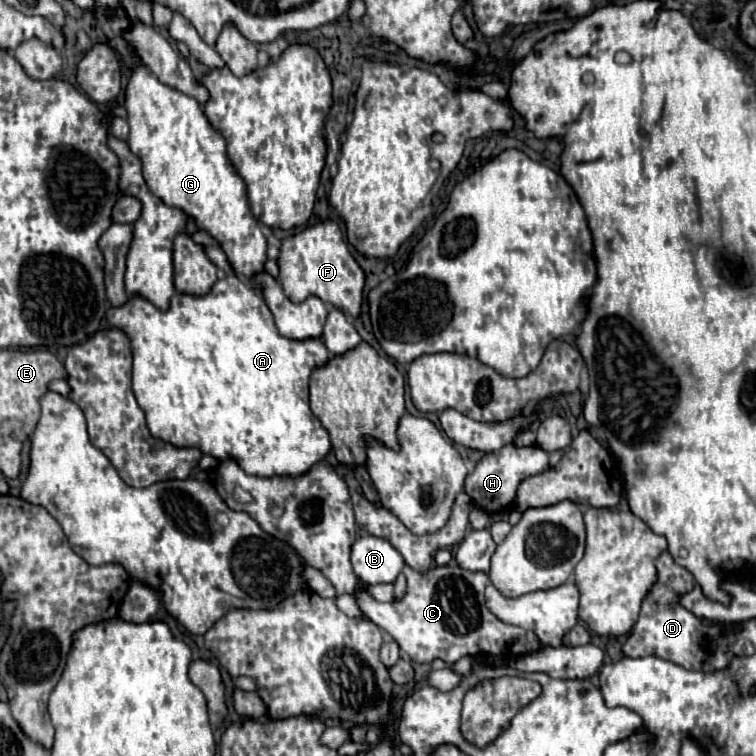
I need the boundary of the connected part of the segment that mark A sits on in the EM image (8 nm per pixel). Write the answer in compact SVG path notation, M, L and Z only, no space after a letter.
M228 275L226 279L218 281L212 291L204 297L192 297L192 295L174 295L170 309L166 313L158 311L150 301L142 299L142 297L132 297L128 299L126 305L122 307L114 307L108 311L108 321L114 327L120 327L132 341L132 353L134 353L134 369L132 369L132 389L136 395L138 405L144 409L146 413L146 423L150 433L156 439L162 441L170 441L174 447L198 447L202 453L212 455L220 461L224 459L234 459L248 475L258 475L258 477L300 477L306 471L310 471L312 465L316 465L320 459L324 459L330 453L330 439L326 435L326 431L322 429L320 421L312 415L310 411L310 399L308 399L308 379L310 373L314 371L314 367L324 367L330 361L330 353L326 349L326 345L316 339L306 339L306 341L292 341L286 339L278 333L276 323L274 323L274 315L270 313L268 305L264 303L264 299L256 293L256 289L248 287L242 279L238 279L236 275Z

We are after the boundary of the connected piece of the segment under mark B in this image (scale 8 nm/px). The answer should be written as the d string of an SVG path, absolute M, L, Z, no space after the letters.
M366 535L352 547L352 567L356 575L370 585L394 583L404 565L402 555L386 539Z

